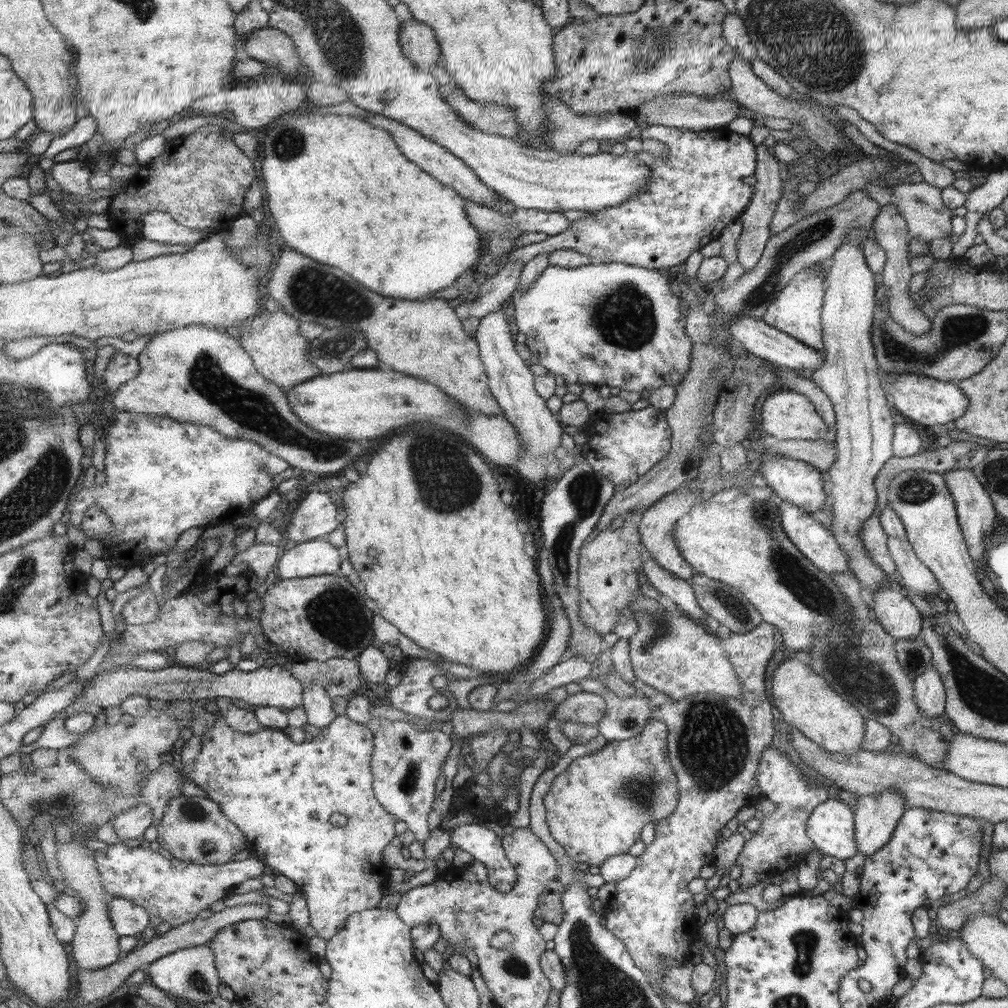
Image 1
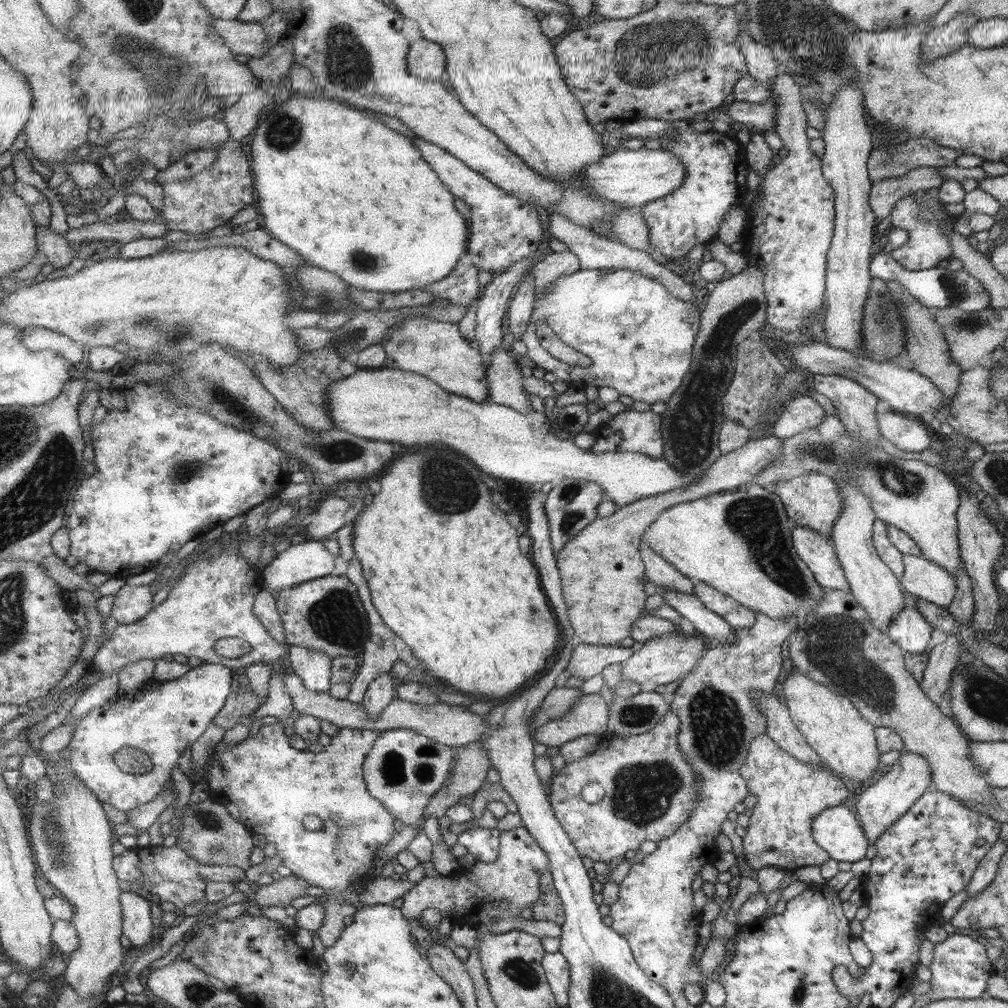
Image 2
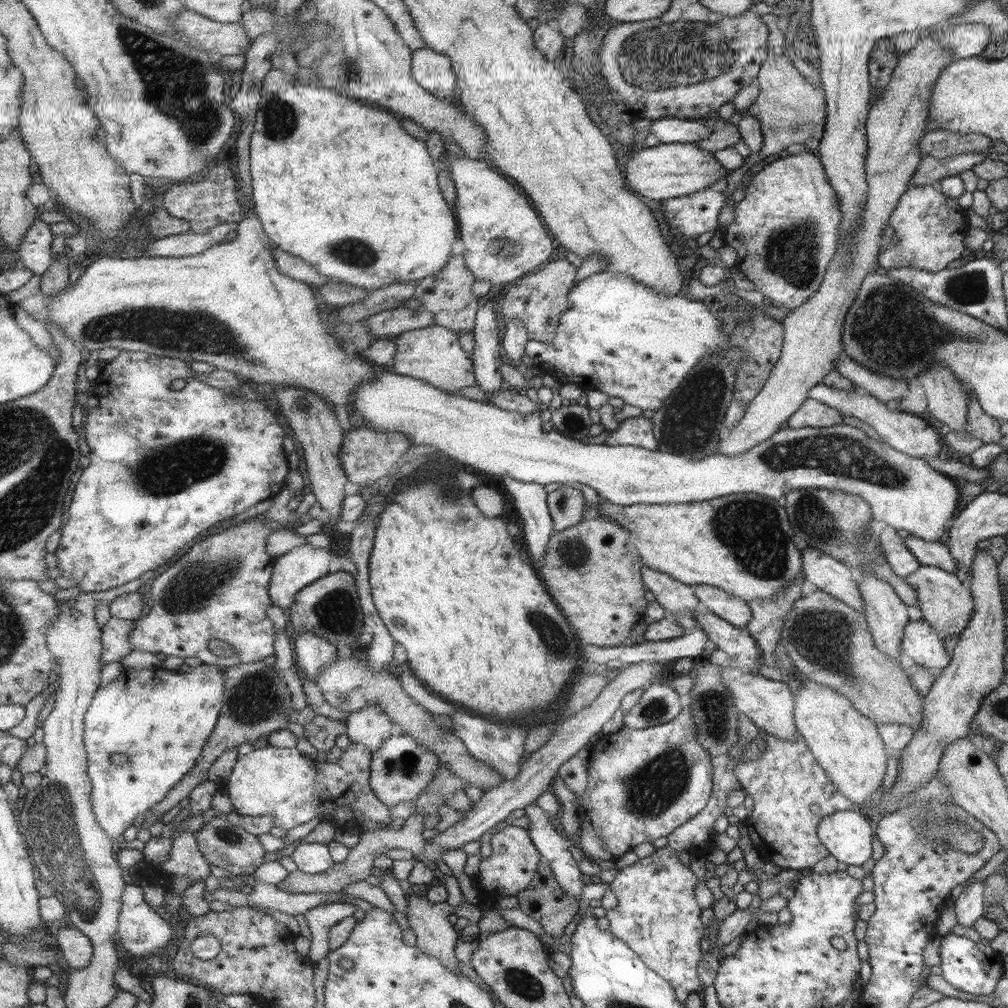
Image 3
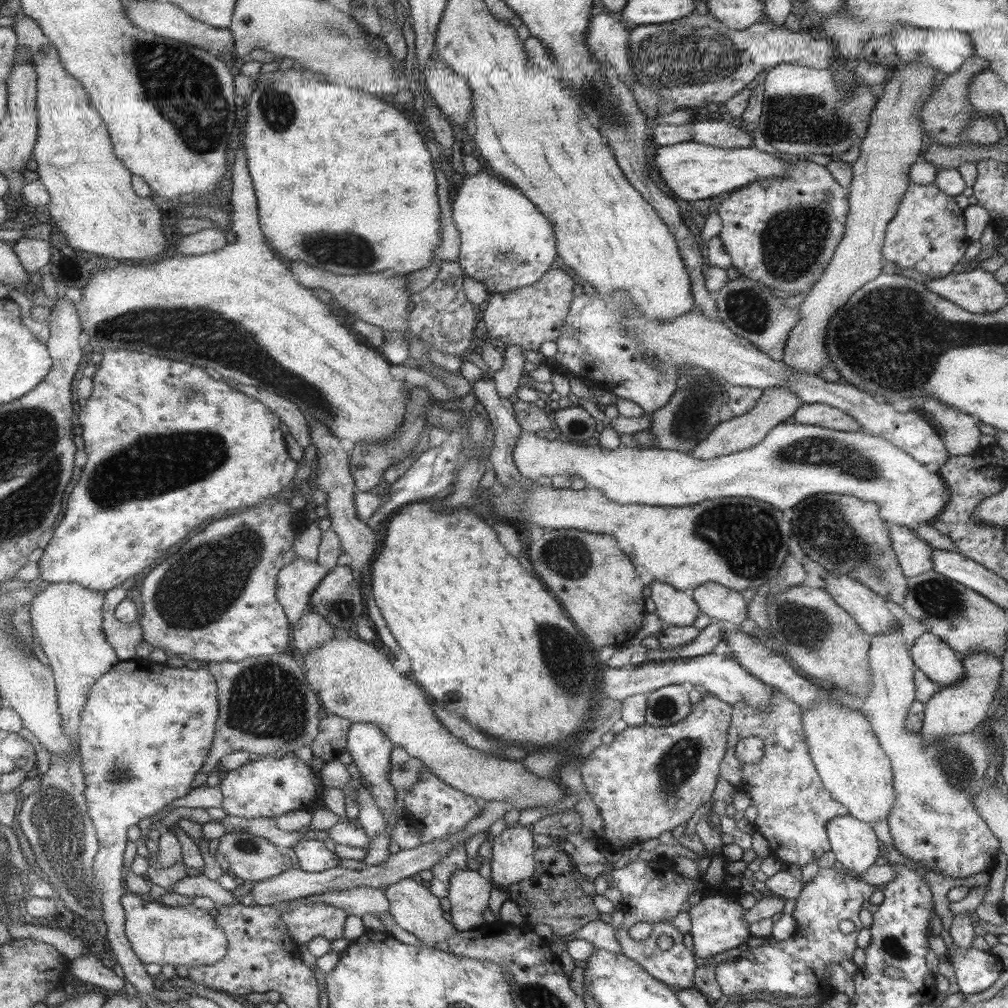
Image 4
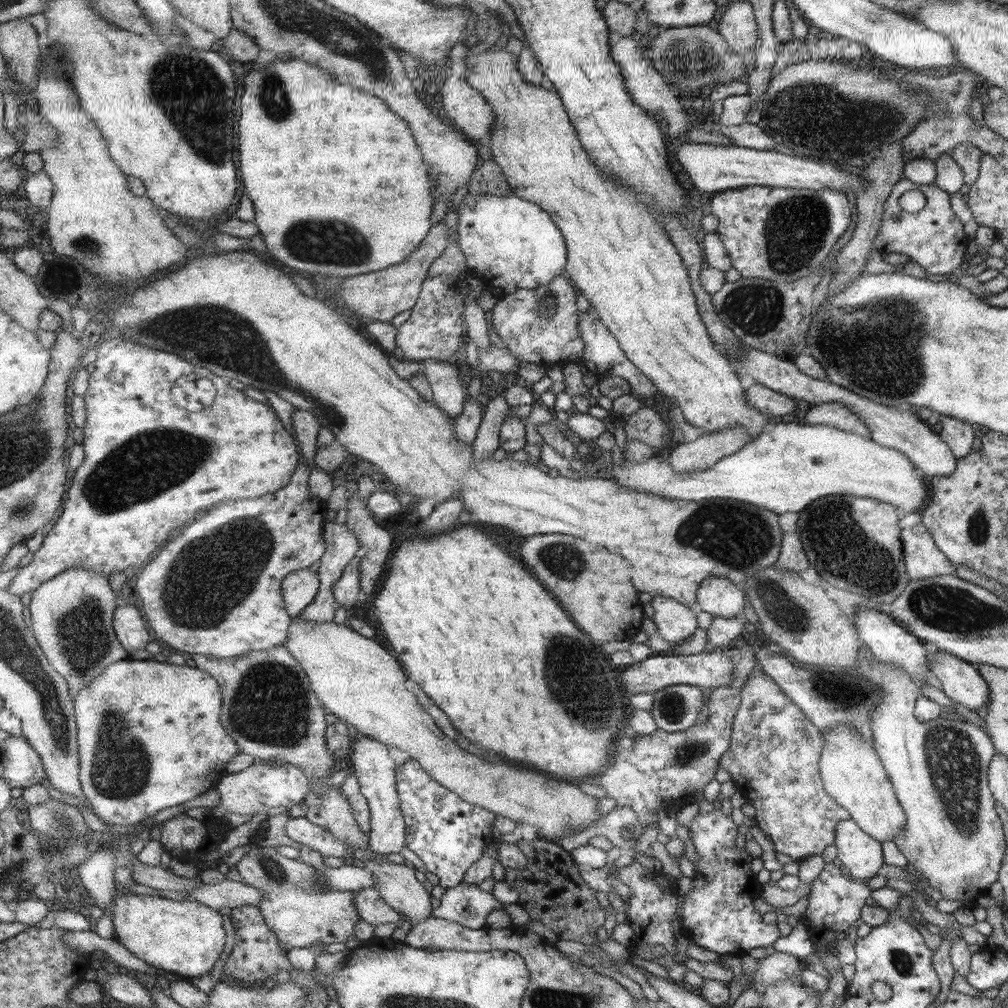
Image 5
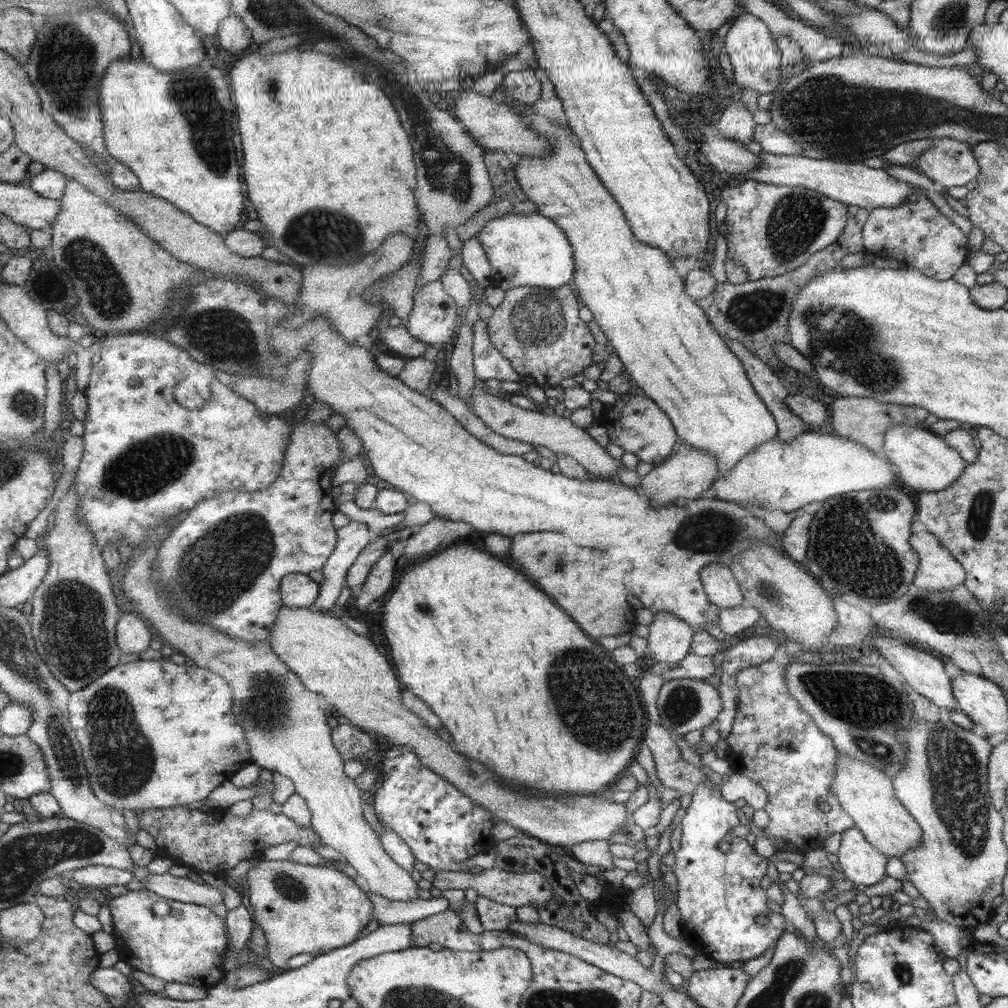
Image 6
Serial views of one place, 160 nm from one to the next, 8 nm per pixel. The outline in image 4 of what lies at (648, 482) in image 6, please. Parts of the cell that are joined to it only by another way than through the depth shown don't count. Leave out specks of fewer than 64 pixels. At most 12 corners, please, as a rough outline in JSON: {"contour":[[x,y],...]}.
{"contour":[[783,387],[762,389],[745,414],[721,421],[689,454],[755,446],[802,406]]}

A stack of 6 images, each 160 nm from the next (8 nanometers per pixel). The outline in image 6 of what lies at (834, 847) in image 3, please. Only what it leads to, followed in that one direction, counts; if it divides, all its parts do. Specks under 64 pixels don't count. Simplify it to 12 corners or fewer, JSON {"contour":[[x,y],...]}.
{"contour":[[853,826],[840,833],[839,870],[856,886],[885,874],[885,856]]}

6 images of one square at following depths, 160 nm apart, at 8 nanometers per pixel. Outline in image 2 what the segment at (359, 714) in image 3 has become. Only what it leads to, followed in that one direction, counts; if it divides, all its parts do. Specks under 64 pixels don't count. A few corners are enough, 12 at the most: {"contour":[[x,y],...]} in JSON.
{"contour":[[377,674],[361,706],[374,717],[394,698],[397,680]]}

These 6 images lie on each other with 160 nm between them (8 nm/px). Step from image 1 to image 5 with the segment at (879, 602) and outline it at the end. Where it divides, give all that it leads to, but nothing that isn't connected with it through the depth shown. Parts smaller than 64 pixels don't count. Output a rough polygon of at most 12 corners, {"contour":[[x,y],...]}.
{"contour":[[934,650],[927,661],[953,704],[977,712],[990,688],[970,663]]}

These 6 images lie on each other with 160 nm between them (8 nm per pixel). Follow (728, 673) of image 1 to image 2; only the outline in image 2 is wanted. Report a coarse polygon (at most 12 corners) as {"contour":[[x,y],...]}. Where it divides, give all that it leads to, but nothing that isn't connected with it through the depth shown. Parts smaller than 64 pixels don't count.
{"contour":[[678,629],[649,638],[619,682],[672,687],[695,669],[703,642]]}

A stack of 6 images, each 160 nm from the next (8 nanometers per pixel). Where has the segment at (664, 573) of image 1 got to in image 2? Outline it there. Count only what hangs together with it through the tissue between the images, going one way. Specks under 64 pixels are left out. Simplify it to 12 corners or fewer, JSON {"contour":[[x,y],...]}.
{"contour":[[658,593],[698,634],[718,644],[735,642],[727,621],[703,607],[695,594]]}

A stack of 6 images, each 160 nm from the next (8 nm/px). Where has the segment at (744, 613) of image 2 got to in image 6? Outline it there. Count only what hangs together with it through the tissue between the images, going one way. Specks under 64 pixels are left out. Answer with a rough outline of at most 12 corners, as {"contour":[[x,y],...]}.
{"contour":[[708,564],[700,581],[707,601],[717,609],[744,603],[729,567]]}

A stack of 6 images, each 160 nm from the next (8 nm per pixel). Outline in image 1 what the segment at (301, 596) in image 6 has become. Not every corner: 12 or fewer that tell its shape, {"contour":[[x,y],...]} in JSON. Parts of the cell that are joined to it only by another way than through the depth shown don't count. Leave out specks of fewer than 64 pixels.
{"contour":[[313,539],[282,553],[279,579],[338,574],[339,550]]}

